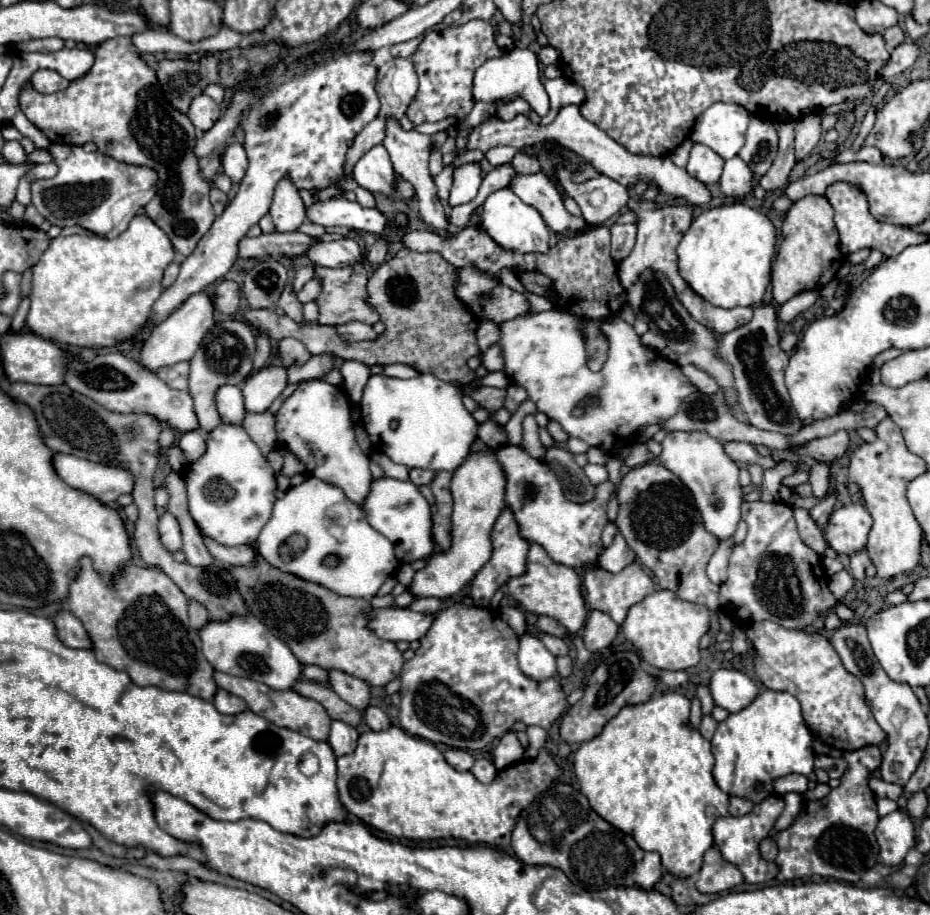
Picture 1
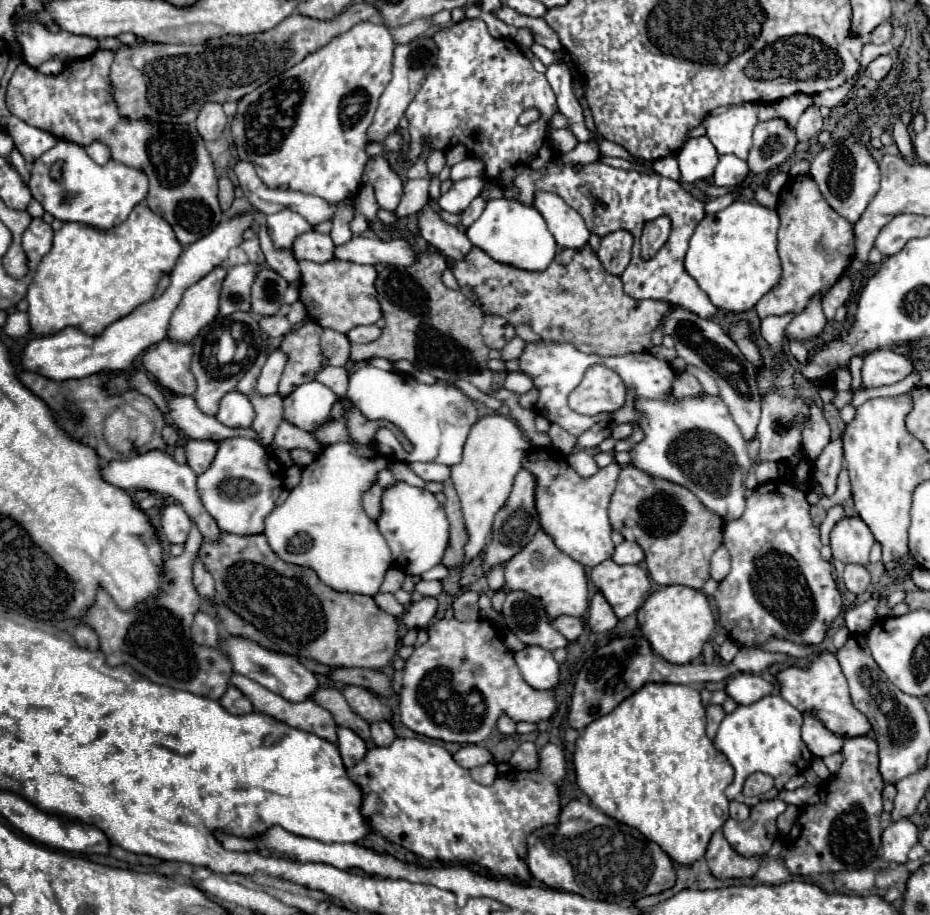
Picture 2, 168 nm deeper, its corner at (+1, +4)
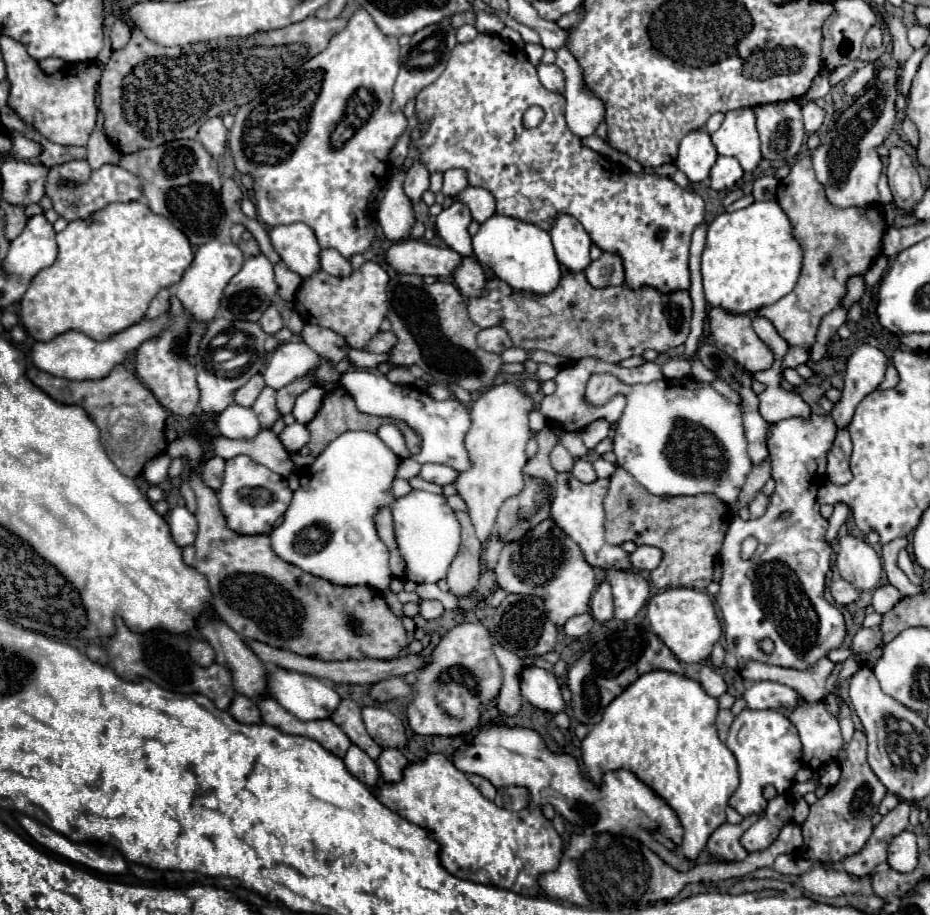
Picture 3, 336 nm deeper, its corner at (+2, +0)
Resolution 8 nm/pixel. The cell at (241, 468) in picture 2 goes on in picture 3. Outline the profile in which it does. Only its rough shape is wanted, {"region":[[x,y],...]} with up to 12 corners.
{"region":[[241,454],[217,498],[231,530],[269,534],[293,492]]}

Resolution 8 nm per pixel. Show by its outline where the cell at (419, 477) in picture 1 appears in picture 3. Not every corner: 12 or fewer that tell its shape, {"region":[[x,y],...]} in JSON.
{"region":[[423,464],[419,476],[447,486],[459,472],[445,464]]}

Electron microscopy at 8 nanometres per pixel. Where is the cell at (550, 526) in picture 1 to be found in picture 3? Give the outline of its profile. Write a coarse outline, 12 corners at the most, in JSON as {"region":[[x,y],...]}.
{"region":[[557,476],[551,518],[595,568],[631,570],[605,542],[609,480]]}

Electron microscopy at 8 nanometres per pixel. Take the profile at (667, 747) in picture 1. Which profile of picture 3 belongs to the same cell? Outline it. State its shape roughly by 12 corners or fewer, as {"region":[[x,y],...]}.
{"region":[[653,670],[581,742],[599,782],[631,770],[697,858],[739,784],[717,698]]}

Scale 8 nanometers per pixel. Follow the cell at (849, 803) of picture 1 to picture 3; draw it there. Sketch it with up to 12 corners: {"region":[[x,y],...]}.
{"region":[[857,730],[839,782],[801,824],[803,858],[839,862],[873,832],[887,788]]}

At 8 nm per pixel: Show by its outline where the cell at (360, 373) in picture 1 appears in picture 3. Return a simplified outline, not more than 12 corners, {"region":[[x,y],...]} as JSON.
{"region":[[395,368],[387,374],[393,384],[415,384],[407,368]]}

